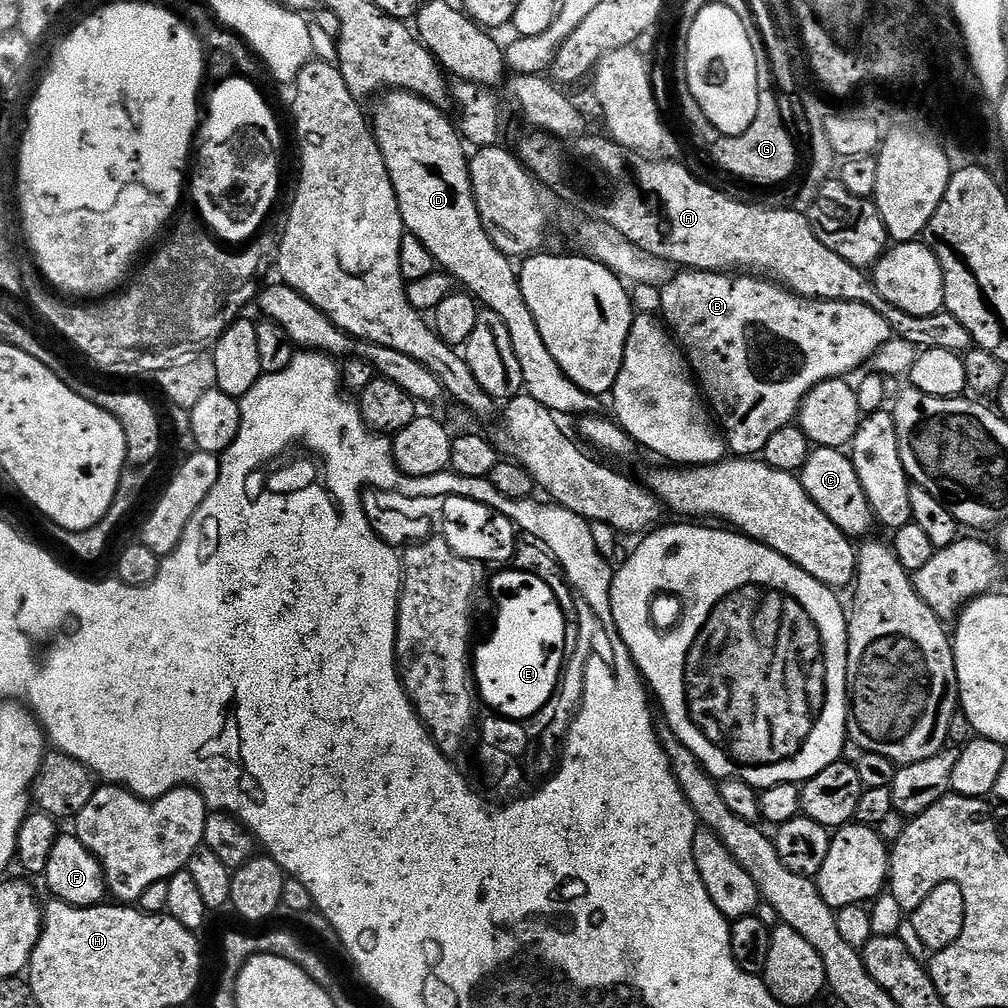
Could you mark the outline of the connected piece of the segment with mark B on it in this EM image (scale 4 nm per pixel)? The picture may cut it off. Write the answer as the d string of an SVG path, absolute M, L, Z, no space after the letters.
M696 269L680 270L661 287L659 294L660 308L664 311L663 323L667 325L680 347L684 349L684 355L688 357L689 365L698 377L699 387L705 391L710 390L711 396L709 394L708 398L711 403L715 402L715 406L712 408L715 419L722 429L727 451L740 458L748 458L759 453L766 446L766 442L770 442L770 437L776 431L789 427L797 419L800 404L808 397L812 389L817 388L825 380L847 377L849 375L847 372L852 372L855 368L862 367L863 364L865 367L883 344L894 339L890 322L886 318L882 318L882 314L878 314L878 310L870 310L870 306L862 306L858 302L838 302L837 300L806 300L795 292L789 291L777 281L754 274L731 276L727 273L702 272Z

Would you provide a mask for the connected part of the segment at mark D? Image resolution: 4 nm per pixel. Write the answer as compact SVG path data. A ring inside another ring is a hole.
M388 90L376 102L376 109L370 112L370 128L384 155L405 229L424 243L433 260L457 285L465 284L487 311L498 314L505 323L521 367L523 389L535 405L558 416L597 413L601 399L582 391L558 366L526 304L517 265L498 250L484 229L473 192L469 157L464 156L466 144L457 125L451 124L437 105L414 92Z

